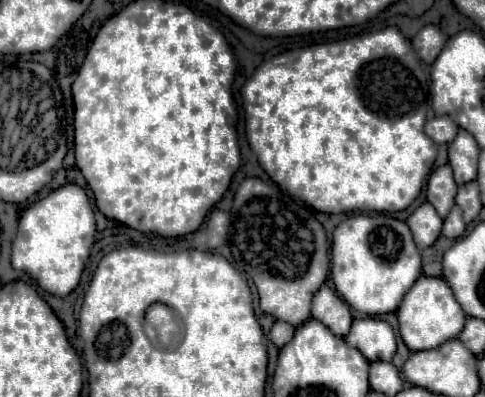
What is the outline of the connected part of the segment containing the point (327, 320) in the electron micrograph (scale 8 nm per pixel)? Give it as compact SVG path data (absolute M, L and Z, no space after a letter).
M322 285L322 289L314 295L312 317L322 321L338 337L344 337L350 331L352 323L350 307L328 285Z

